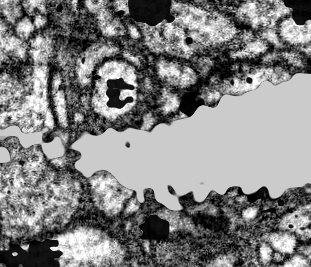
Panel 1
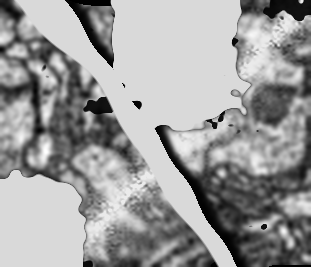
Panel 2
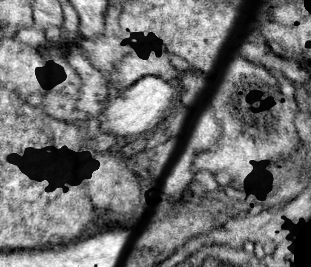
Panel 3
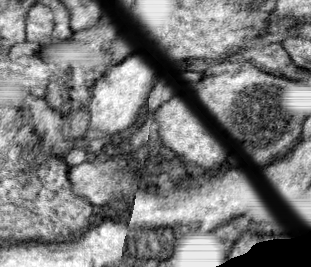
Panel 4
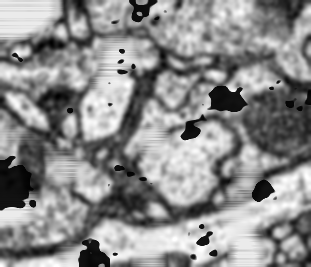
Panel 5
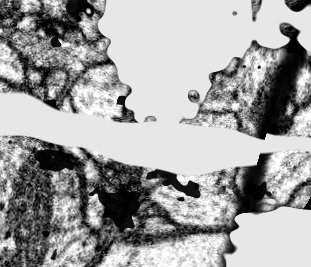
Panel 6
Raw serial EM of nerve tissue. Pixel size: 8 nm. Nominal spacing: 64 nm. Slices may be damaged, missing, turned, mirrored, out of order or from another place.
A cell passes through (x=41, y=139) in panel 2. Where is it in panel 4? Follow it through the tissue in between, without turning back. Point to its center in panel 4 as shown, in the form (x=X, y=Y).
(x=48, y=123)

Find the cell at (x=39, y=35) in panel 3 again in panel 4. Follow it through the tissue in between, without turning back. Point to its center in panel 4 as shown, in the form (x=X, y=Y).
(x=24, y=50)

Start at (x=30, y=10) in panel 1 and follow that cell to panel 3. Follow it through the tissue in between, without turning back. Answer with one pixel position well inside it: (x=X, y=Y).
(x=49, y=12)

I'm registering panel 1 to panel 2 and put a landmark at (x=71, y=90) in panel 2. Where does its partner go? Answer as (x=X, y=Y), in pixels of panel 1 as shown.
(x=74, y=80)

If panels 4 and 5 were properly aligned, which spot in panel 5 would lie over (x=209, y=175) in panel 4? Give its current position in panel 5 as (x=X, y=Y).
(x=192, y=216)

